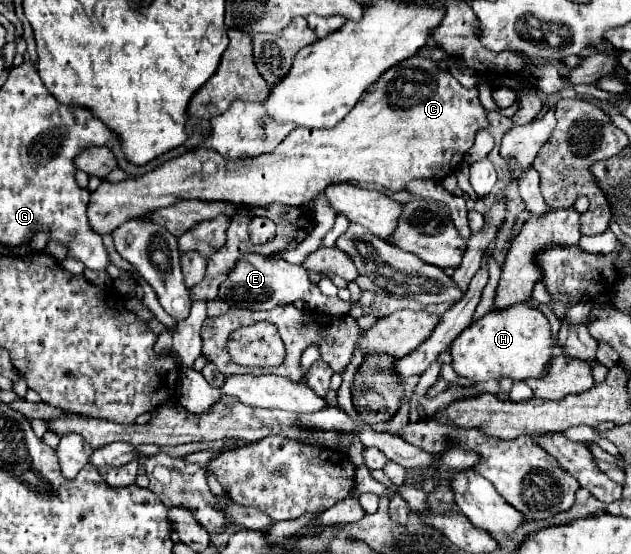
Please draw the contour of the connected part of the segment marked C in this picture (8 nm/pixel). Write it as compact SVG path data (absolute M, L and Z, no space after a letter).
M408 57L404 59L404 63L398 63L396 67L390 67L388 71L384 71L378 81L374 81L362 95L362 99L352 107L352 111L334 127L334 129L294 129L272 153L268 155L260 155L256 159L222 159L220 155L216 155L216 151L208 151L208 149L196 149L196 151L190 151L190 153L184 153L182 157L178 159L170 159L166 163L162 163L160 167L156 167L154 171L150 173L144 173L140 177L132 177L132 179L126 179L126 181L120 181L120 183L112 183L112 181L102 181L100 187L90 193L90 203L88 203L88 221L90 221L90 227L100 233L100 235L108 235L112 233L116 227L120 227L122 223L130 221L130 219L136 219L144 213L150 213L154 211L156 207L160 207L162 203L158 203L158 195L176 195L178 199L204 199L204 201L230 201L230 203L238 203L238 205L252 205L252 207L266 207L268 203L282 203L282 205L296 205L300 207L302 203L306 201L312 201L328 183L342 183L342 181L358 181L358 183L372 183L372 185L378 185L378 187L384 187L384 189L390 189L390 191L406 191L406 185L414 179L434 179L438 183L444 181L444 177L450 173L450 167L458 167L460 161L462 161L462 155L464 151L468 151L472 145L474 145L474 137L476 137L476 131L480 127L486 127L486 111L478 99L478 91L476 89L466 89L462 87L448 71L442 71L438 69L436 61L430 61L430 59L422 59L422 57Z

